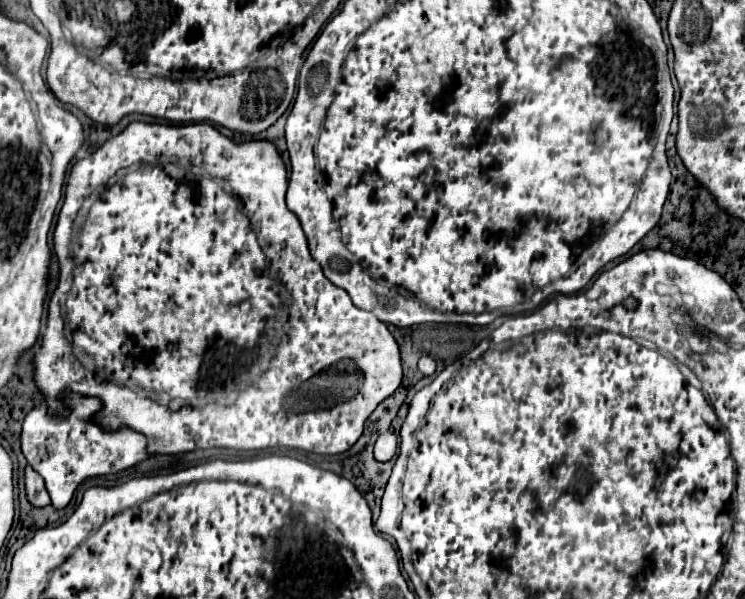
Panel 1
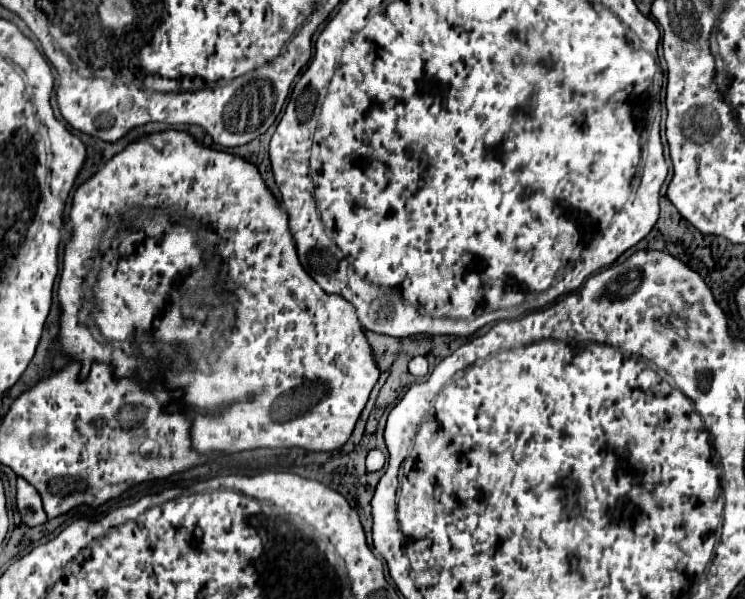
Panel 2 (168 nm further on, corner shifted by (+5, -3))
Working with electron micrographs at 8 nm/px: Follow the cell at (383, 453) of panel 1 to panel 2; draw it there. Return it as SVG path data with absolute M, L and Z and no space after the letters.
M371 449L367 455L367 469L369 471L379 471L385 463L385 455L381 453L381 449Z

